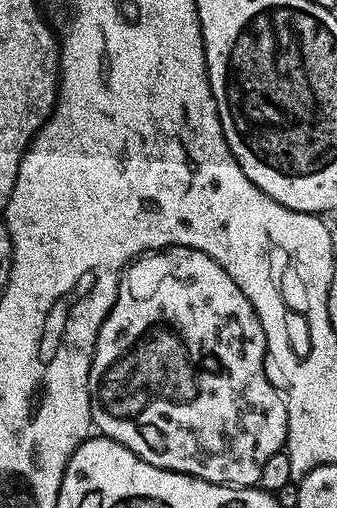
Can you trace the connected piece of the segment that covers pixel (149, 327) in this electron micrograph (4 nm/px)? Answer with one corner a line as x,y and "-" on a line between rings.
170,245
168,249
156,249
153,253
145,253
135,258
134,262
123,270
117,299
105,323
101,323
101,331
97,335
97,343
89,367
91,424
102,436
129,447
133,455
145,459
145,463
153,463
153,467
161,467
174,473
184,473
218,485
255,487
259,485
265,463
273,455
281,452
287,444
287,402
284,394
277,388
276,382
274,380
271,382
267,378
267,369
269,373
265,331
261,331
261,323
249,299
241,295
241,287
237,287
237,283
233,283
233,279
225,275
223,268
213,263
213,259
209,259
209,255
201,251
186,249
180,245

